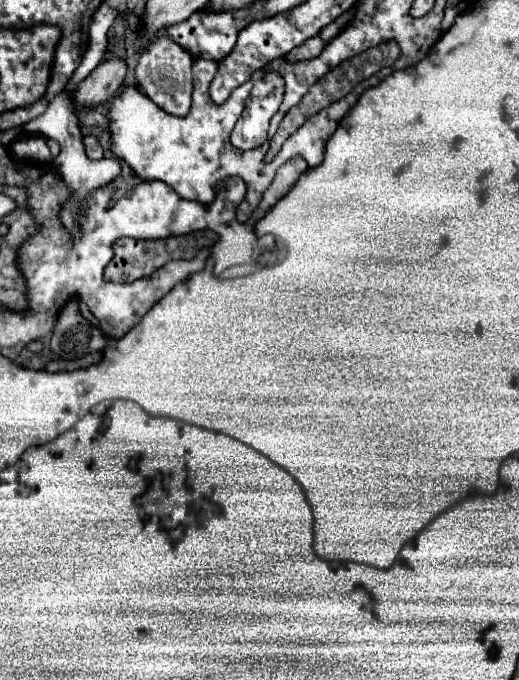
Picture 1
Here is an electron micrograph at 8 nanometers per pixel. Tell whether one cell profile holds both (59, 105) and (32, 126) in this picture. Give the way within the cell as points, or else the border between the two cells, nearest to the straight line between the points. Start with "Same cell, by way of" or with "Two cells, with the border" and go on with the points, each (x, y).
Same cell, by way of (58, 117)

